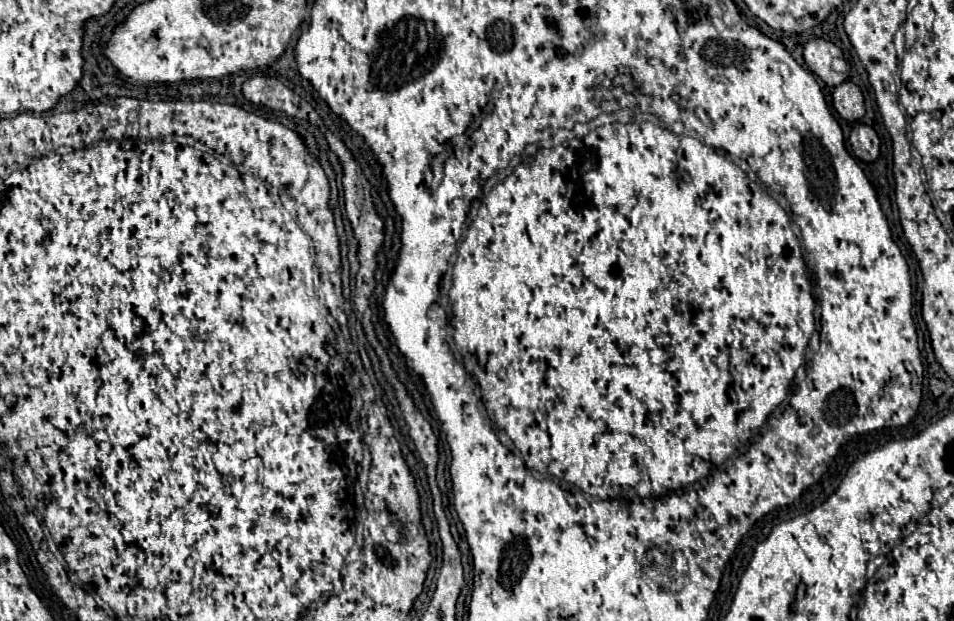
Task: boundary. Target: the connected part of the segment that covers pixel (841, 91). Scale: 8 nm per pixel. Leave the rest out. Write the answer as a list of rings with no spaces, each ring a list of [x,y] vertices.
[[[842,82],[832,90],[832,106],[840,114],[840,118],[848,122],[856,122],[864,116],[862,92],[852,82]]]

